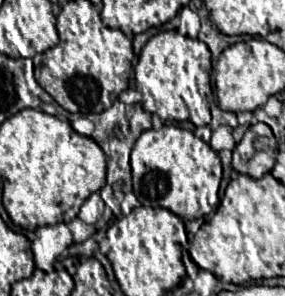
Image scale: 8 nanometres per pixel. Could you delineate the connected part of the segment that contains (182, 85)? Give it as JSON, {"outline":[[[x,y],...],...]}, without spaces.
{"outline":[[[164,31],[154,35],[142,49],[138,65],[134,69],[136,87],[142,93],[142,107],[148,113],[156,113],[164,122],[191,121],[196,127],[208,125],[212,116],[207,93],[212,92],[210,83],[211,52],[202,41],[180,35],[178,31]]]}

